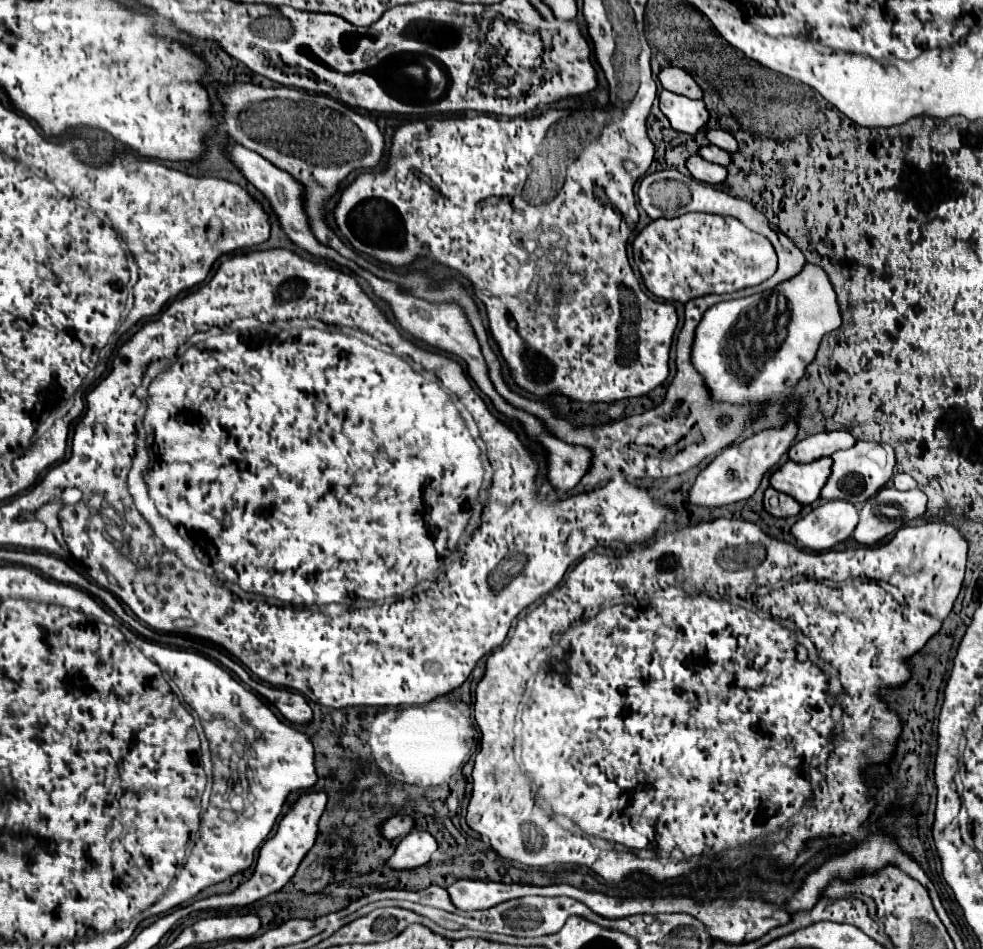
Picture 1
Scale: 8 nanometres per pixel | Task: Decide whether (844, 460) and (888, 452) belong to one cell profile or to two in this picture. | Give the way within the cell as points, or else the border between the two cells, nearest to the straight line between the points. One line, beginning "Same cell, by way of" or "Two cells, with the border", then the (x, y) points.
Same cell, by way of (874, 468), (888, 467)

